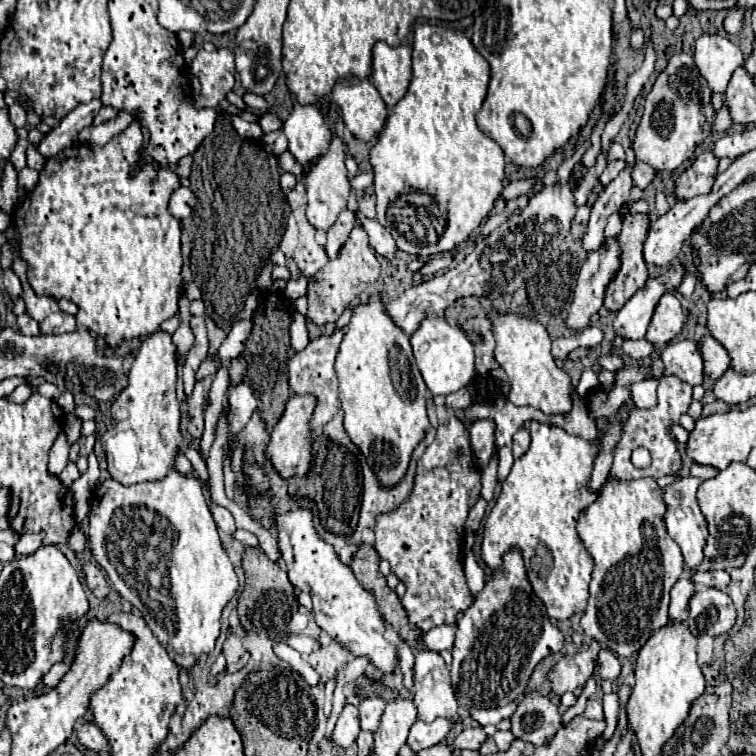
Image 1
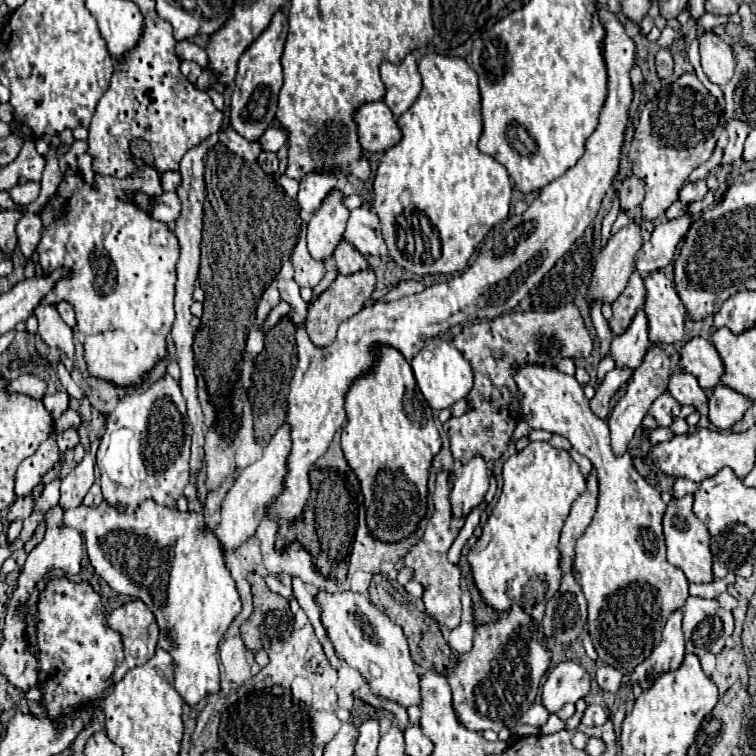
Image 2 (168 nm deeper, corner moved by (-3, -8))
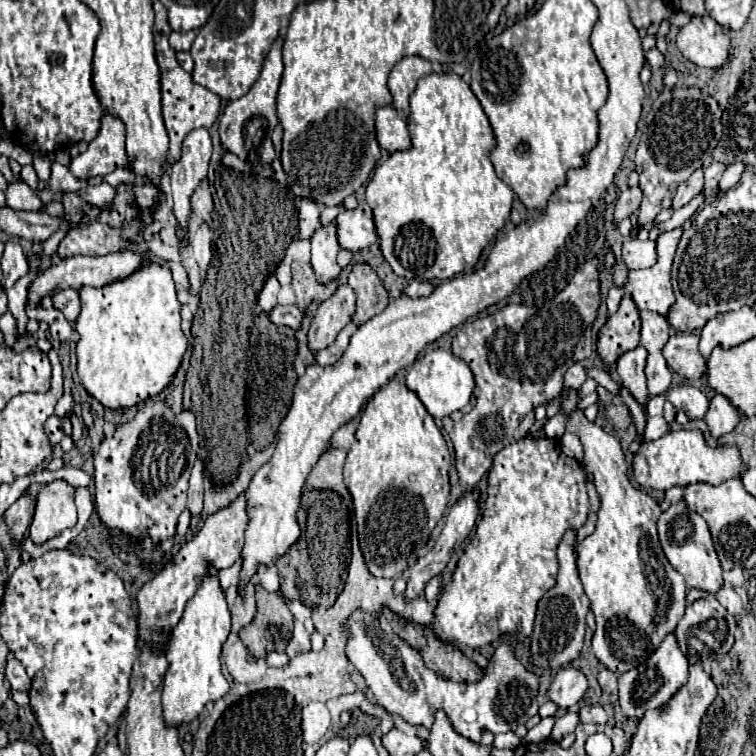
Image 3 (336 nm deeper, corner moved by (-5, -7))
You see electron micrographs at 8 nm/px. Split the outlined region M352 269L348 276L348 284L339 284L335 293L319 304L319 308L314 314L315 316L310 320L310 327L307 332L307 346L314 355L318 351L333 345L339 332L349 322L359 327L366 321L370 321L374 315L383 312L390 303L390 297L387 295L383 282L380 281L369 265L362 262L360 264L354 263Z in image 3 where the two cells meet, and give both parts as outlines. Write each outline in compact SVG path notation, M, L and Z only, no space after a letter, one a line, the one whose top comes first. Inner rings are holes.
M354 263L352 269L348 276L348 284L356 296L356 311L353 313L352 323L359 327L374 315L383 312L390 303L390 297L383 282L369 265Z
M349 284L340 285L329 299L319 304L315 316L310 320L307 346L311 353L333 345L337 335L352 322L356 311L356 296Z

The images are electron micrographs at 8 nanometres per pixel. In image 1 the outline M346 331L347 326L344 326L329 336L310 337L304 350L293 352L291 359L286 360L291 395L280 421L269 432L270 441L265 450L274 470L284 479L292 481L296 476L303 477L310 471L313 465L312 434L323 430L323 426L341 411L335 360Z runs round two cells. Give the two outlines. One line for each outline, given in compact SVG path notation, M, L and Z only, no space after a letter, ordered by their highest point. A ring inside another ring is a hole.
M347 326L334 330L329 336L322 335L319 338L311 338L304 350L293 352L291 359L286 360L289 372L289 387L293 394L311 394L316 397L316 407L309 420L311 433L323 430L335 414L341 411L339 398L339 383L335 370L335 360L342 340L346 335Z
M291 393L288 403L280 421L269 432L270 441L266 444L268 460L274 466L274 470L284 479L291 481L297 476L306 475L313 465L311 443L313 441L309 420L316 407L316 397L311 394Z

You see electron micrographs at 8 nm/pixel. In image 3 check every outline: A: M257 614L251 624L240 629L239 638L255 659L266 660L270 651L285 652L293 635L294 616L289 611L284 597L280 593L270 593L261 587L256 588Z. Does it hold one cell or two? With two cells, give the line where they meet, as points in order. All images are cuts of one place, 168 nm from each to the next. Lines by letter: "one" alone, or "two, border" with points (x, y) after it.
A: one

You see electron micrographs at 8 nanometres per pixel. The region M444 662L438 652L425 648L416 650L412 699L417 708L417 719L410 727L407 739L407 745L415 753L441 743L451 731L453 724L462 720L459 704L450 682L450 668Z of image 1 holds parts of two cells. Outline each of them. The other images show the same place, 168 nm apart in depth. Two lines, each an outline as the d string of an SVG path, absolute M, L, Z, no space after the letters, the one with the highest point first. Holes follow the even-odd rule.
M425 648L416 650L412 699L417 708L417 719L422 722L429 723L444 718L456 724L462 720L459 704L450 682L450 668L444 662L438 652Z
M438 718L429 723L416 719L416 722L410 727L407 745L415 753L431 748L441 743L452 727L453 722L444 718Z

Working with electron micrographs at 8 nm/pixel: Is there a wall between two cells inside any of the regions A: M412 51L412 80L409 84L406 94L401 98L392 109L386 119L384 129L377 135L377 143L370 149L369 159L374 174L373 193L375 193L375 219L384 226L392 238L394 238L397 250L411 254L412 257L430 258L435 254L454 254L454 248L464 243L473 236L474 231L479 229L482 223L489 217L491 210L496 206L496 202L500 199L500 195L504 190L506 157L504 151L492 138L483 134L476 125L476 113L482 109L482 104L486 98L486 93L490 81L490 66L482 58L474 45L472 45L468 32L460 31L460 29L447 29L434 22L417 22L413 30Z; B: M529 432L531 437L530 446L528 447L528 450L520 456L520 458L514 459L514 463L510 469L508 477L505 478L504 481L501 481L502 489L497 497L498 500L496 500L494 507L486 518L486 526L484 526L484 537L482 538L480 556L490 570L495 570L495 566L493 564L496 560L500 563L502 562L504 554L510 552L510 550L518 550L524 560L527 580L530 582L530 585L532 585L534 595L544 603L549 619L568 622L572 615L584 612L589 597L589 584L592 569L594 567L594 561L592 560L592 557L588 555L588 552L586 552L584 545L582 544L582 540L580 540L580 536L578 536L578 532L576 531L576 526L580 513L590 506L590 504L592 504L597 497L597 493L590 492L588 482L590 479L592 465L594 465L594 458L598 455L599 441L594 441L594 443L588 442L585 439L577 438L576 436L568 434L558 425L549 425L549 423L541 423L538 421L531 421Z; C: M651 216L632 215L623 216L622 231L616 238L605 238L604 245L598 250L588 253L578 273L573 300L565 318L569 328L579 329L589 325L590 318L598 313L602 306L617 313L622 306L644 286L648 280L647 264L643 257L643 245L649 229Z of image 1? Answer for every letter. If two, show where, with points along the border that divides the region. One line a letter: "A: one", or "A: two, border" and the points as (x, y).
A: one
B: one
C: two, border (617, 237), (616, 239), (621, 249), (619, 269), (605, 289), (603, 305)

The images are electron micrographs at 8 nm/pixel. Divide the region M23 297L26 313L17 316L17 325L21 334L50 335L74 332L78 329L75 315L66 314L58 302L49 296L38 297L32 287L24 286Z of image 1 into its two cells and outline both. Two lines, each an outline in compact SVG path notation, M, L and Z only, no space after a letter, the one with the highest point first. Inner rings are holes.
M24 286L21 297L23 297L26 313L35 322L38 322L41 335L64 334L74 332L78 329L75 315L66 314L59 307L58 302L49 296L38 297L32 287Z
M28 313L17 317L17 325L21 334L30 335L30 337L33 337L33 335L41 335L38 322L35 322L34 318L28 316Z

